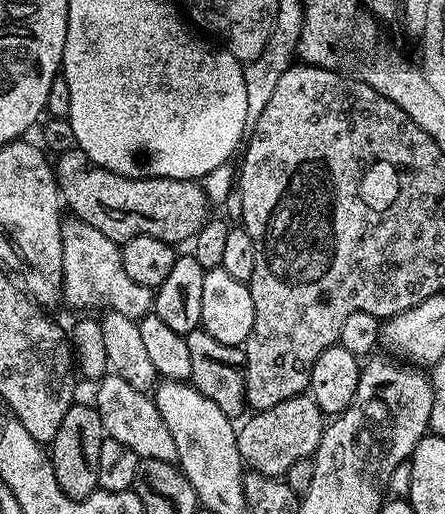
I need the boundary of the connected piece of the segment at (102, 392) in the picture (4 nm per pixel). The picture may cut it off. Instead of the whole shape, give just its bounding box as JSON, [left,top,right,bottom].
[94,373,178,462]

